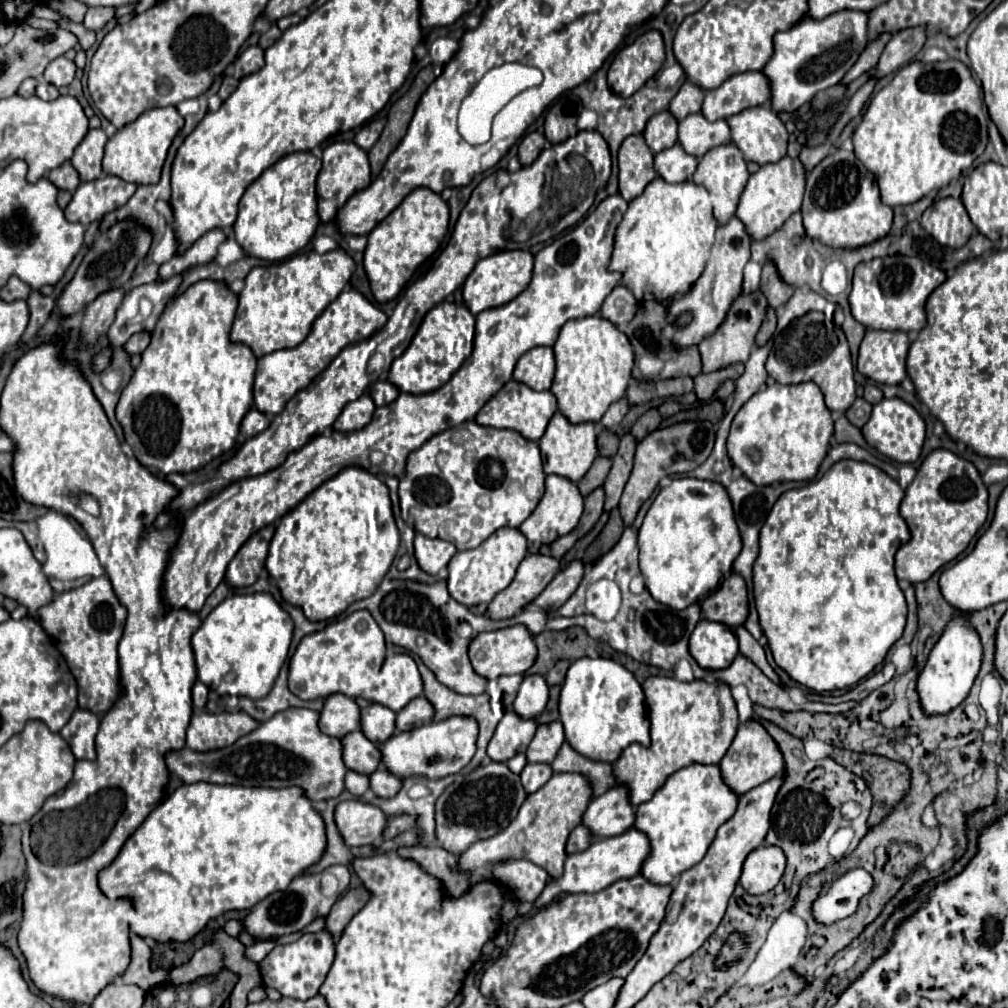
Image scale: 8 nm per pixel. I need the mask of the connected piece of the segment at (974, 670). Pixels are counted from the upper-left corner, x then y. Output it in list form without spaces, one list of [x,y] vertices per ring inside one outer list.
[[[954,619],[952,623],[948,623],[940,641],[934,645],[926,661],[926,667],[922,669],[922,675],[918,677],[918,693],[924,713],[944,715],[952,711],[956,705],[960,705],[970,693],[970,687],[978,675],[980,659],[982,659],[982,645],[978,635],[974,635],[970,629],[966,629],[966,635],[962,635],[962,619]]]

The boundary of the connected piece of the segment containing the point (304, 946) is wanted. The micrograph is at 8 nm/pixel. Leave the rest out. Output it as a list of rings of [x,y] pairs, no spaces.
[[[326,931],[318,933],[304,933],[298,941],[286,943],[286,945],[276,945],[264,961],[258,963],[264,985],[276,989],[282,993],[282,997],[292,997],[292,999],[312,999],[318,995],[320,985],[324,983],[330,967],[334,961],[334,941],[332,935]]]

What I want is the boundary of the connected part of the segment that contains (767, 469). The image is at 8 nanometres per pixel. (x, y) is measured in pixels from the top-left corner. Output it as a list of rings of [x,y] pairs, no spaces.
[[[776,383],[754,393],[736,413],[728,435],[728,455],[756,485],[770,485],[774,481],[808,481],[818,473],[832,433],[834,423],[816,383]]]

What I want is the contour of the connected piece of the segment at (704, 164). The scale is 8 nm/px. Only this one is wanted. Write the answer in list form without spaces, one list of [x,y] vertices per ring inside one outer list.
[[[728,143],[728,145],[722,145],[722,147],[710,149],[710,151],[700,159],[698,169],[696,169],[692,181],[694,181],[696,185],[702,185],[702,187],[708,189],[708,197],[710,197],[710,203],[712,203],[712,215],[718,219],[718,223],[726,223],[726,221],[734,215],[734,211],[736,211],[740,193],[744,191],[744,185],[746,185],[748,177],[750,177],[750,173],[748,173],[748,169],[746,169],[746,161],[744,161],[744,157],[742,157],[742,151],[738,151],[738,147],[734,147],[734,143]]]

